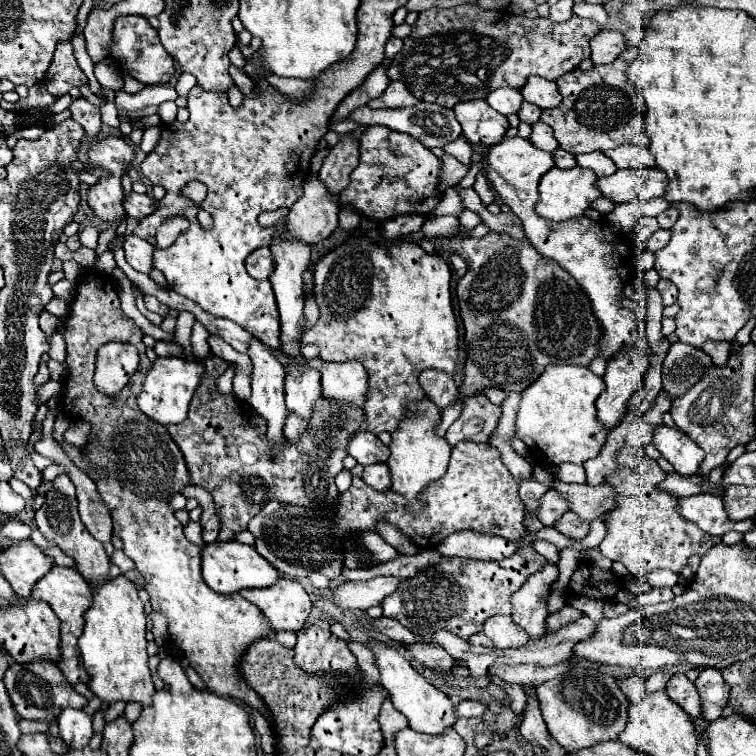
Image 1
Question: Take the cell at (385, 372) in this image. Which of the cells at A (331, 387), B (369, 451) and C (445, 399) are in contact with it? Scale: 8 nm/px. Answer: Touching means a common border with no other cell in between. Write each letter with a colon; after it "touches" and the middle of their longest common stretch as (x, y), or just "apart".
A: touches (356, 361)
B: touches (370, 431)
C: touches (427, 369)

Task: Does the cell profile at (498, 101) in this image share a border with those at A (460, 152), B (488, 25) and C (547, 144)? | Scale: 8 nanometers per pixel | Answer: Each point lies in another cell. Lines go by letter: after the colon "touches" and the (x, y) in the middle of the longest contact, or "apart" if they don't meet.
A: apart
B: touches (514, 88)
C: apart

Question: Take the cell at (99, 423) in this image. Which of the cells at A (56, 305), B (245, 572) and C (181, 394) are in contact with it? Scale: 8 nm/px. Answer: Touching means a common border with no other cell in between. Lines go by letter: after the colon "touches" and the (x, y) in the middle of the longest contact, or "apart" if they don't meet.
A: touches (67, 312)
B: touches (206, 582)
C: touches (139, 407)

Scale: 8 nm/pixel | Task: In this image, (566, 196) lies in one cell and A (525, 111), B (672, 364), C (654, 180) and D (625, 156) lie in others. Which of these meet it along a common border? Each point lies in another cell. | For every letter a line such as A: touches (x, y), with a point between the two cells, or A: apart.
A: apart
B: apart
C: touches (598, 186)
D: apart

